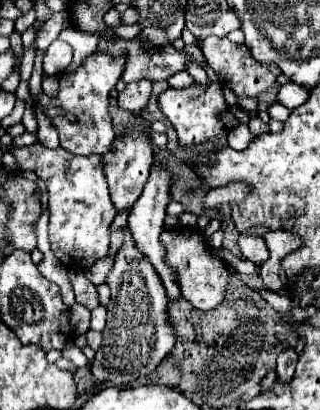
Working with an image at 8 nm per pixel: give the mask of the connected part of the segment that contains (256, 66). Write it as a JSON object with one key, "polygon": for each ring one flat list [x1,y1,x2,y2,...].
{"polygon":[[208,37,202,41,202,51,206,57,208,67,236,93,236,97,256,97,258,93,266,91,276,83,276,77,282,73,278,65,262,65,250,57,250,51,246,45,232,43,230,39,220,39,220,37]]}

